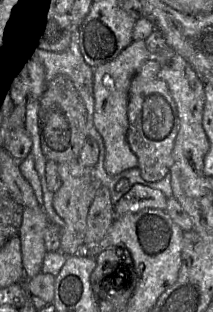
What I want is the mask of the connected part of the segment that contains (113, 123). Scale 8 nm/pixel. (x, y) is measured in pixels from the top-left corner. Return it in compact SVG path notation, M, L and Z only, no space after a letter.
M133 41L115 59L93 70L93 121L96 130L104 141L104 168L110 176L138 166L138 158L131 150L127 141L127 109L131 80L141 66L151 59L145 41Z

